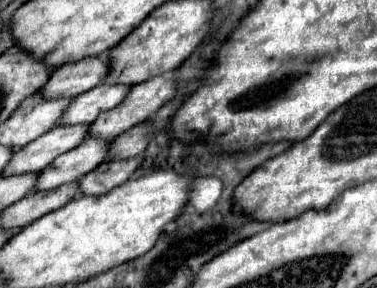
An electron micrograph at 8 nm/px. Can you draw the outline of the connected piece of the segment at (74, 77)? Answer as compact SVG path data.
M85 57L77 63L67 63L67 65L61 65L55 69L55 75L51 75L51 79L45 83L43 89L43 95L47 95L47 99L63 99L63 97L77 97L89 89L93 89L95 85L101 85L105 75L107 75L107 69L109 69L109 63L105 57Z

